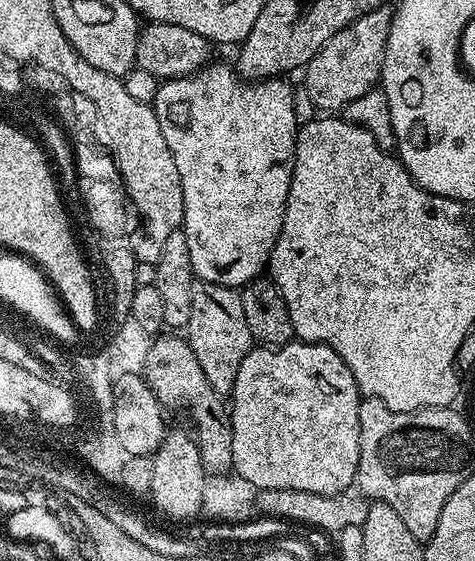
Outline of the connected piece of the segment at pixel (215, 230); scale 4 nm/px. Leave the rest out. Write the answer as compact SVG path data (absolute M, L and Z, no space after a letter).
M217 60L200 67L194 74L183 78L168 78L159 85L152 105L156 112L156 120L160 120L160 132L164 132L164 140L168 144L168 149L172 151L172 160L176 160L176 172L180 172L180 184L184 188L184 216L180 228L188 240L192 268L195 275L203 282L241 288L247 282L253 282L270 265L270 253L280 236L280 228L284 224L288 188L292 184L294 171L294 149L299 128L294 111L294 91L295 87L289 86L281 77L264 78L260 82L252 82L239 76L233 65L225 66Z

